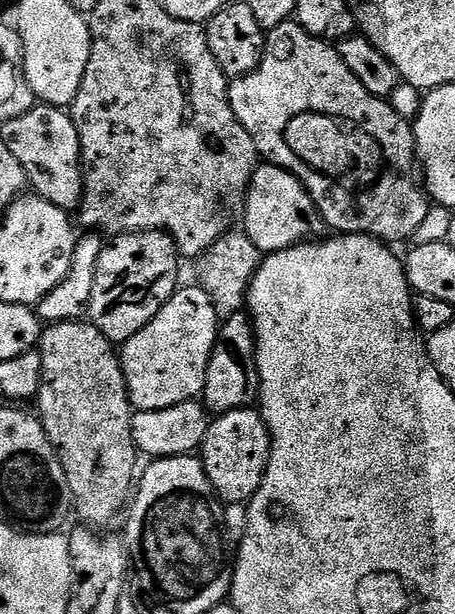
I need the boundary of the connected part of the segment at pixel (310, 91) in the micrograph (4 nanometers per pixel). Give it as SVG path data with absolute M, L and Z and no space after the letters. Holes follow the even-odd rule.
M293 19L285 21L280 27L267 32L264 55L256 71L233 78L229 87L232 111L236 119L240 119L244 131L252 135L252 143L256 143L259 154L269 164L286 169L309 191L323 222L329 228L330 225L334 228L331 230L339 234L363 233L364 236L376 237L383 243L409 242L413 238L432 205L416 176L414 131L411 122L396 115L389 100L369 93L364 83L360 83L360 79L356 79L356 75L352 75L352 71L344 67L344 59L340 59L333 44L306 33L304 27L300 27ZM328 111L342 113L328 127L328 133L320 139L328 143L328 149L334 149L336 163L324 163L310 171L306 167L300 167L300 161L296 157L290 157L290 151L286 149L286 145L282 145L282 133L298 131L302 135L308 135L312 131L312 117L324 117Z

